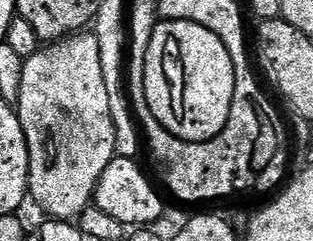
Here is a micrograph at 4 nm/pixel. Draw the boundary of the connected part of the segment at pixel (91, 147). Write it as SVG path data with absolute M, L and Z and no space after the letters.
M95 33L70 34L24 59L18 113L28 145L28 193L31 201L36 201L48 213L45 215L49 219L61 222L79 219L80 214L93 205L96 185L106 172L106 164L117 157L116 129L102 72L102 52Z

